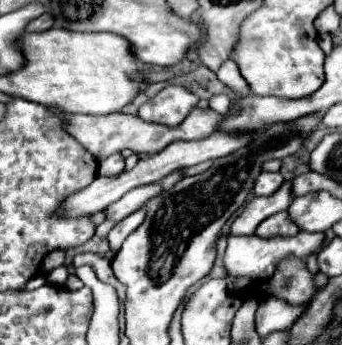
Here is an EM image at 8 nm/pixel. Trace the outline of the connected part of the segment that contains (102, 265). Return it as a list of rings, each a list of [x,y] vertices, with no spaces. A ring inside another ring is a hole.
[[[81,254],[83,255],[75,255],[73,258],[73,266],[75,268],[82,265],[91,266],[101,282],[105,282],[105,284],[109,284],[109,286],[113,286],[113,288],[117,290],[117,294],[119,294],[119,302],[123,304],[123,300],[125,300],[125,286],[123,286],[121,282],[117,282],[117,278],[115,278],[115,274],[113,274],[113,270],[111,270],[111,266],[109,266],[111,262],[109,262],[107,258],[103,258],[103,256],[99,256],[99,254]]]

